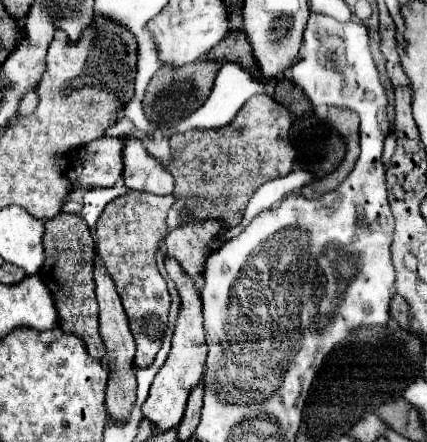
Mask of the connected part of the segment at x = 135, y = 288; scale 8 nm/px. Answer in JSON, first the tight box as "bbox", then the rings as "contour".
{"bbox":[97,190,177,368],"contour":[[[129,190],[129,194],[123,194],[107,204],[103,216],[97,222],[97,250],[123,300],[129,328],[137,342],[135,364],[141,368],[153,364],[169,322],[171,294],[167,290],[167,282],[157,270],[155,250],[159,238],[165,234],[165,214],[175,202],[177,200],[171,194],[157,196],[149,192]]]}

